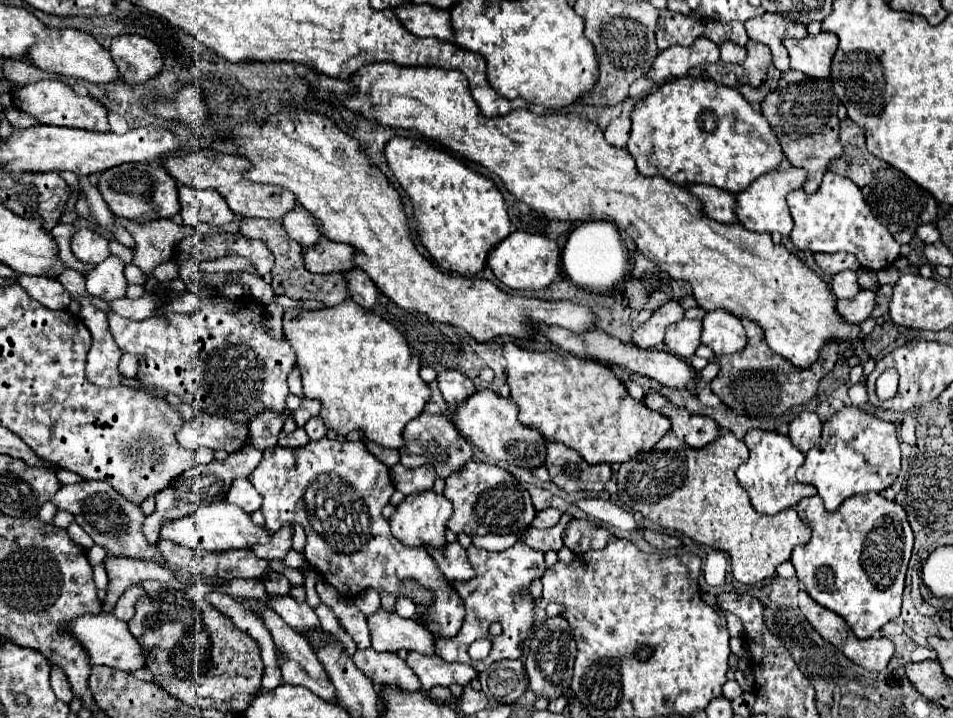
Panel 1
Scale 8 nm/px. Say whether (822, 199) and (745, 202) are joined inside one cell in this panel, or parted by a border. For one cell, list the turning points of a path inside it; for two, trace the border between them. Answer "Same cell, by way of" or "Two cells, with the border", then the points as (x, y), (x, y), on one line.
Two cells, with the border (790, 236), (790, 233), (793, 229), (793, 219), (787, 204), (787, 196), (792, 191), (802, 188)

